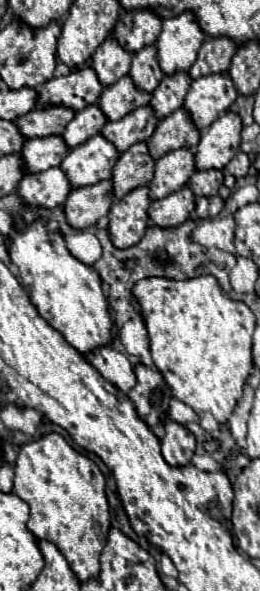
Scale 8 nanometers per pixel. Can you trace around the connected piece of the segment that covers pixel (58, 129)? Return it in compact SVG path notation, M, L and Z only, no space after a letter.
M48 106L44 110L30 110L28 114L16 118L16 128L26 140L62 134L66 124L74 118L74 110L64 106Z

